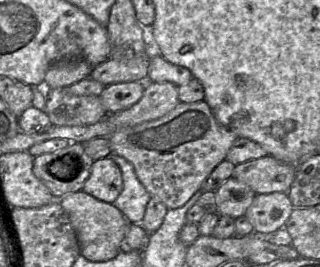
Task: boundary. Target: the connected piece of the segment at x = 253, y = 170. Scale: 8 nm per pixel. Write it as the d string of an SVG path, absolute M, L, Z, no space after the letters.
M266 155L235 165L232 177L249 186L256 194L287 192L295 179L297 167Z

